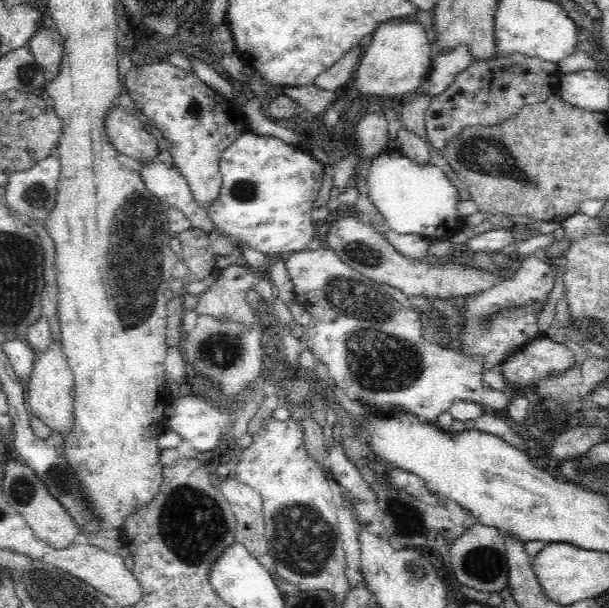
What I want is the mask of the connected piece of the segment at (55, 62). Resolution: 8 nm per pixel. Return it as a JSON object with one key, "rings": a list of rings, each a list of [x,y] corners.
{"rings":[[[49,24],[39,30],[27,44],[36,64],[43,66],[44,73],[57,75],[61,69],[63,38]]]}

